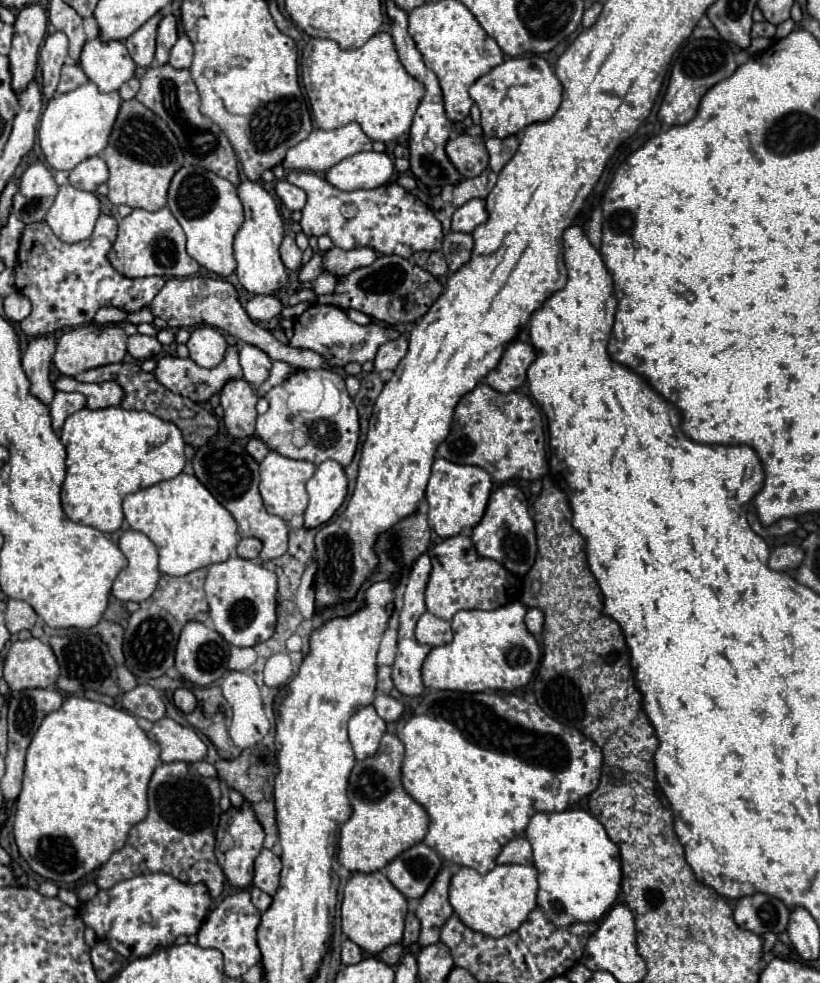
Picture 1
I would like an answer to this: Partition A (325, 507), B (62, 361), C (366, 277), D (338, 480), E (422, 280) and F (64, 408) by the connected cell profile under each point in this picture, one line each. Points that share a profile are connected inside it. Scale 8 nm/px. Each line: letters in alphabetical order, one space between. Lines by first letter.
A D
B
C E
F

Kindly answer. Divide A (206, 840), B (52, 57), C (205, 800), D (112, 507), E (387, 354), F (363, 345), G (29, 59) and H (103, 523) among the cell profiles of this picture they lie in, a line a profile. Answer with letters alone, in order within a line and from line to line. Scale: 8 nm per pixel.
A C
B
D H
E
F
G

